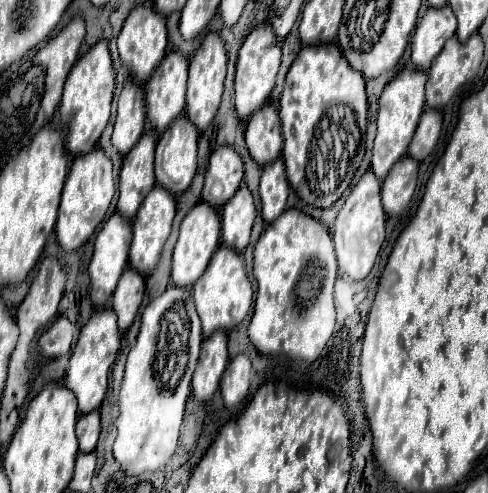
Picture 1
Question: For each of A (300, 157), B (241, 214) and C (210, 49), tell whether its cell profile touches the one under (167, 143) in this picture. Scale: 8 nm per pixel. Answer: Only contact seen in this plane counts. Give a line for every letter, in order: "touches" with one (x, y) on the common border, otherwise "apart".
A: apart
B: apart
C: touches (192, 122)

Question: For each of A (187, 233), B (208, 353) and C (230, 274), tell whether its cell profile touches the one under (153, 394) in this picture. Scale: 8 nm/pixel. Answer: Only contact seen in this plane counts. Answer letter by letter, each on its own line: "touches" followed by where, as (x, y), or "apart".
A: touches (180, 286)
B: touches (190, 383)
C: touches (194, 304)

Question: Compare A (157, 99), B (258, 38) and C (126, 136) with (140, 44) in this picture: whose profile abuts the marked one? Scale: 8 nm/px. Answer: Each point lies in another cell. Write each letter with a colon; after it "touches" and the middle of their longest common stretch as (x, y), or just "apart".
A: touches (156, 67)
B: apart
C: touches (136, 82)

